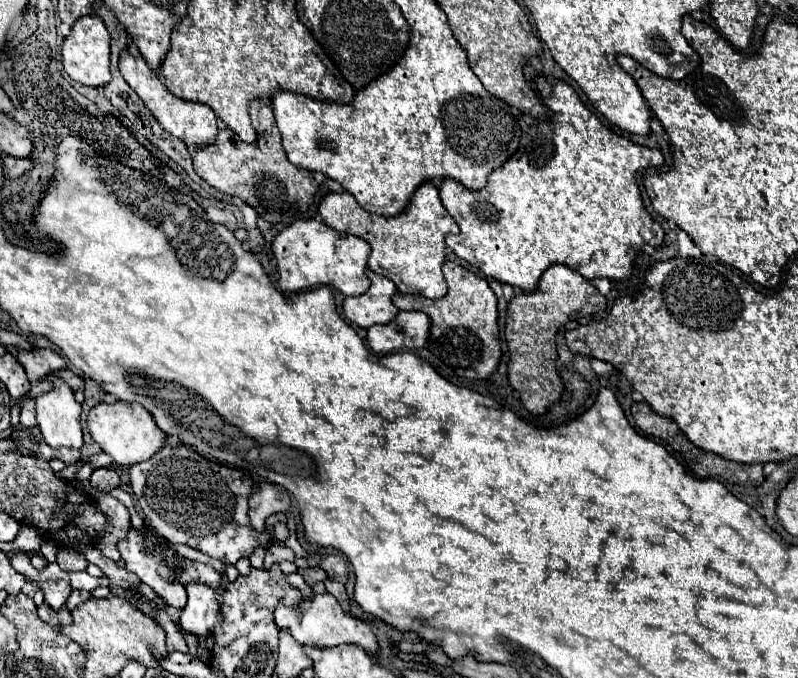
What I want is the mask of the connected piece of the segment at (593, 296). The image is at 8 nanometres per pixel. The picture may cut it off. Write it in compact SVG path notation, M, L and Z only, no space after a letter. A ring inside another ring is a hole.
M551 265L539 279L537 289L531 293L517 293L507 305L505 321L505 339L509 355L509 383L519 391L521 401L529 413L541 415L553 405L563 391L561 377L557 375L557 351L555 351L555 333L563 323L569 321L569 315L575 311L595 313L601 307L605 311L605 297L577 271L567 265Z

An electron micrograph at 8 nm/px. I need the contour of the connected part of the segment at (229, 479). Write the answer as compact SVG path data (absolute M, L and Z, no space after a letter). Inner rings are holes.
M165 445L161 451L157 451L151 459L143 463L135 463L129 469L131 475L131 487L135 493L135 499L147 517L151 529L165 537L171 543L185 543L213 559L219 559L223 565L235 565L241 557L251 557L255 547L265 547L275 537L271 533L255 533L249 517L247 517L247 501L251 497L251 483L253 479L243 475L237 469L231 469L227 465L209 461L201 457L195 449L187 445Z

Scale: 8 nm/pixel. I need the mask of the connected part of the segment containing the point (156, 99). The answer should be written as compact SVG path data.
M125 49L121 53L119 59L119 71L123 75L123 79L131 85L131 89L143 99L143 103L151 109L151 113L157 117L157 121L161 123L161 127L165 131L169 131L173 137L179 137L185 145L193 145L193 147L203 147L215 141L217 137L217 115L213 113L211 107L203 105L203 103L195 103L195 101L185 101L175 97L159 79L159 73L155 73L145 59L141 57L141 53L133 51L133 49Z

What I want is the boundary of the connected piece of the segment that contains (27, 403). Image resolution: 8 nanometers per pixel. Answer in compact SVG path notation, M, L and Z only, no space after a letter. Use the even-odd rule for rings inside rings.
M25 399L21 405L21 425L25 427L35 427L37 419L35 419L35 401Z

